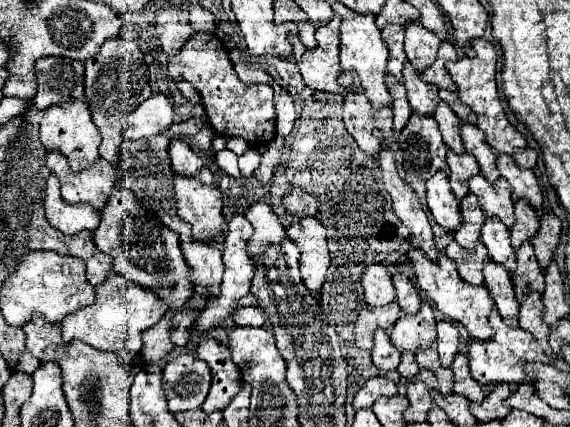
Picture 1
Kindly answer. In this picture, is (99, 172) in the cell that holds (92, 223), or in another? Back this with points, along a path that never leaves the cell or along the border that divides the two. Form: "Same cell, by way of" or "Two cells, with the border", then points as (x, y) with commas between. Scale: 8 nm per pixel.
Two cells, with the border (50, 174), (56, 175), (60, 180), (61, 196), (66, 203), (89, 203), (96, 211), (101, 212)

